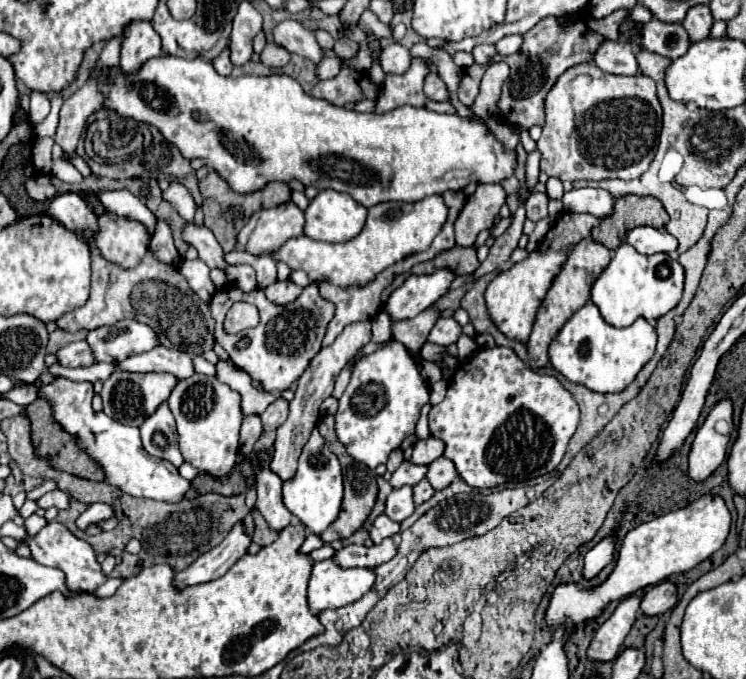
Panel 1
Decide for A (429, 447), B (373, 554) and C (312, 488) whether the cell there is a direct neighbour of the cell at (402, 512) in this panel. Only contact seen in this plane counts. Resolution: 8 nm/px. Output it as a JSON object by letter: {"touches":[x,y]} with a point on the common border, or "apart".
{"A":"apart","B":"apart","C":"apart"}

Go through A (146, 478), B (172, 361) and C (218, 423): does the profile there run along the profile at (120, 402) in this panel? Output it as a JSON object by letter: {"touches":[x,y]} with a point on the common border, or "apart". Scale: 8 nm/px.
{"A":{"touches":[119,421]},"B":{"touches":[148,372]},"C":{"touches":[172,390]}}

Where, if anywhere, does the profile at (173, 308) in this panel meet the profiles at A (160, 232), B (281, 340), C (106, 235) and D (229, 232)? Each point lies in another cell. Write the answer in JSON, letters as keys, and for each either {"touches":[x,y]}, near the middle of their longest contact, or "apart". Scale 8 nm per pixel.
{"A":{"touches":[161,261]},"B":{"touches":[213,320]},"C":{"touches":[117,264]},"D":"apart"}

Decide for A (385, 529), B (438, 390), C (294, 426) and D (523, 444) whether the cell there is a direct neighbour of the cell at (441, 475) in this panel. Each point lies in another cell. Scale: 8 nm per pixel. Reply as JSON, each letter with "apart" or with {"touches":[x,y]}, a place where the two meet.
{"A":"apart","B":"apart","C":"apart","D":{"touches":[452,462]}}

